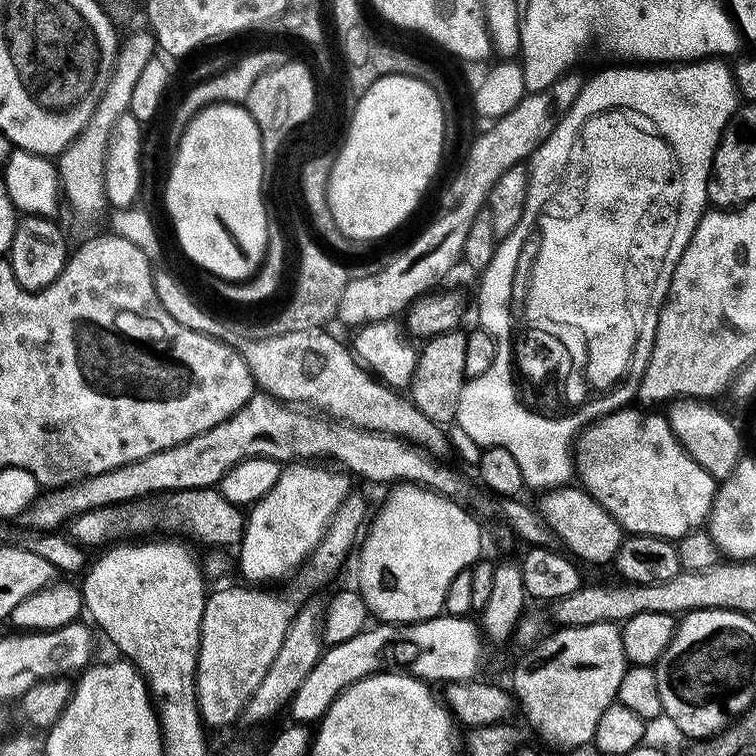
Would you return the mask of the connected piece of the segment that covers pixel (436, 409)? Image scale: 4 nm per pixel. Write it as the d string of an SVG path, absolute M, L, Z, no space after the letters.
M462 330L438 333L423 341L424 349L419 349L416 369L410 385L410 399L413 404L436 424L451 425L458 414L458 402L466 383L466 338L468 332Z

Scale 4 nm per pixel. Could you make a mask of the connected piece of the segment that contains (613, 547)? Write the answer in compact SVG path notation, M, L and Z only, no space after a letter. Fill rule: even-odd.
M561 486L547 489L538 505L538 513L541 519L552 530L553 537L564 543L563 547L577 561L585 560L588 564L608 564L615 561L618 554L618 546L626 535L618 521L598 503L583 487Z

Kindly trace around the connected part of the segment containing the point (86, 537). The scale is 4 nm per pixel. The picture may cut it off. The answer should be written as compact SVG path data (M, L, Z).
M186 488L178 492L173 492L167 497L168 508L164 504L148 504L152 502L120 502L115 506L97 506L89 512L83 512L71 519L67 525L66 532L76 544L81 546L89 546L88 544L107 545L109 542L120 542L128 536L136 532L148 532L144 534L152 534L155 528L169 528L169 533L176 534L180 528L180 524L184 528L189 528L188 532L192 536L197 536L204 544L208 546L232 546L239 545L240 539L244 536L244 526L246 523L245 513L242 511L241 505L231 504L222 498L222 494L216 488Z

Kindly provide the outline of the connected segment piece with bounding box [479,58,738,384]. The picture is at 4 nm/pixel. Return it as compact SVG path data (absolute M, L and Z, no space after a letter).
M705 58L695 62L684 62L679 66L620 66L624 68L608 68L597 76L588 76L584 82L584 89L570 106L570 110L556 123L556 128L538 146L538 150L530 157L530 173L528 184L528 200L525 210L518 224L509 236L499 241L496 253L488 268L483 270L480 280L480 304L484 307L482 327L486 334L496 339L496 351L501 357L512 352L512 320L504 316L512 304L512 287L516 284L516 267L520 264L520 251L524 248L524 239L528 236L528 286L526 296L548 296L548 320L552 316L560 316L564 320L572 320L572 324L580 324L584 333L580 335L580 348L590 348L592 352L592 376L600 380L600 384L608 384L608 380L624 380L631 368L644 369L648 364L648 357L652 354L652 343L656 337L658 314L668 298L670 282L698 222L709 207L708 177L712 175L712 159L720 139L728 131L737 115L736 77L733 69L728 68L723 59Z

